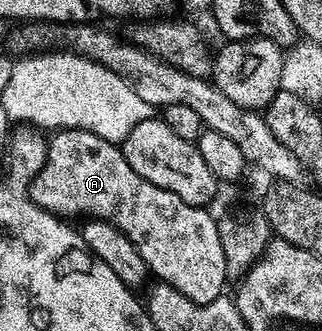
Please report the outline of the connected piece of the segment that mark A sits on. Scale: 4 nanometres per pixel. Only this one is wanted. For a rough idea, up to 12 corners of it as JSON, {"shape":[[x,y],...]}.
{"shape":[[85,129],[51,134],[27,196],[117,225],[149,274],[225,292],[217,218]]}

